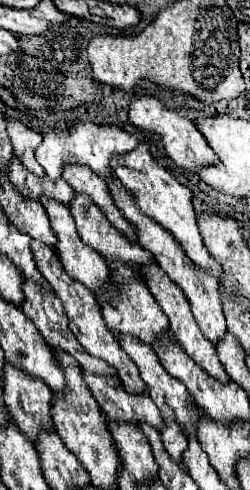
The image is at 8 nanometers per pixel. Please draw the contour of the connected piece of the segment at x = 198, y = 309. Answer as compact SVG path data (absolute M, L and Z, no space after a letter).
M120 182L118 184L108 184L108 188L110 188L110 194L112 194L116 206L120 208L120 212L128 218L128 222L134 224L134 228L138 228L138 244L142 248L148 248L148 252L152 252L152 256L156 256L156 262L160 264L160 268L182 288L182 292L186 294L186 298L190 302L194 320L200 326L202 334L212 344L216 344L228 332L226 330L226 318L224 318L224 310L222 310L218 282L212 280L212 276L208 276L204 270L196 268L196 264L192 264L192 260L188 260L188 256L184 254L180 244L176 244L176 240L164 228L160 228L160 224L156 224L154 220L148 220L146 216L140 216L140 212L136 212L136 206L132 204L132 196L128 196L128 190Z

